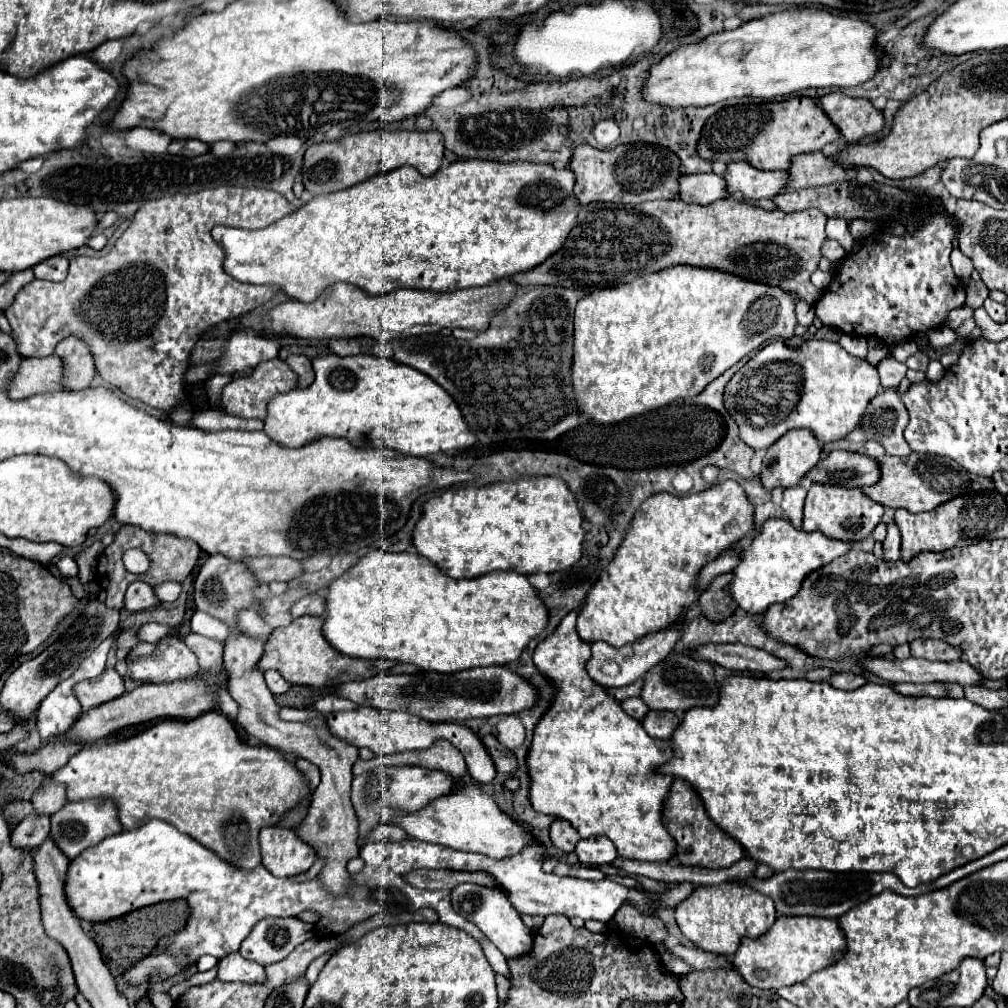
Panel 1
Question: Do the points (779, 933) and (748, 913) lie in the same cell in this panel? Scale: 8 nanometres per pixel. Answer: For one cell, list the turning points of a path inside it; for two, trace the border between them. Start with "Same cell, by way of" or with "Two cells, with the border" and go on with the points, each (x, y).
Two cells, with the border (732, 958), (732, 956), (739, 950), (739, 947), (741, 946), (743, 939), (760, 939), (775, 924), (778, 915)

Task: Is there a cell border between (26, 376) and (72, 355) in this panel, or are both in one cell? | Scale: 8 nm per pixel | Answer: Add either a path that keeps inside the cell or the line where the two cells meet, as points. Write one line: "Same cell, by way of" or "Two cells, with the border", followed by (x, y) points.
Two cells, with the border (54, 354), (56, 356), (59, 356), (59, 359), (62, 359), (62, 364), (65, 365), (65, 375), (62, 378), (62, 390)

